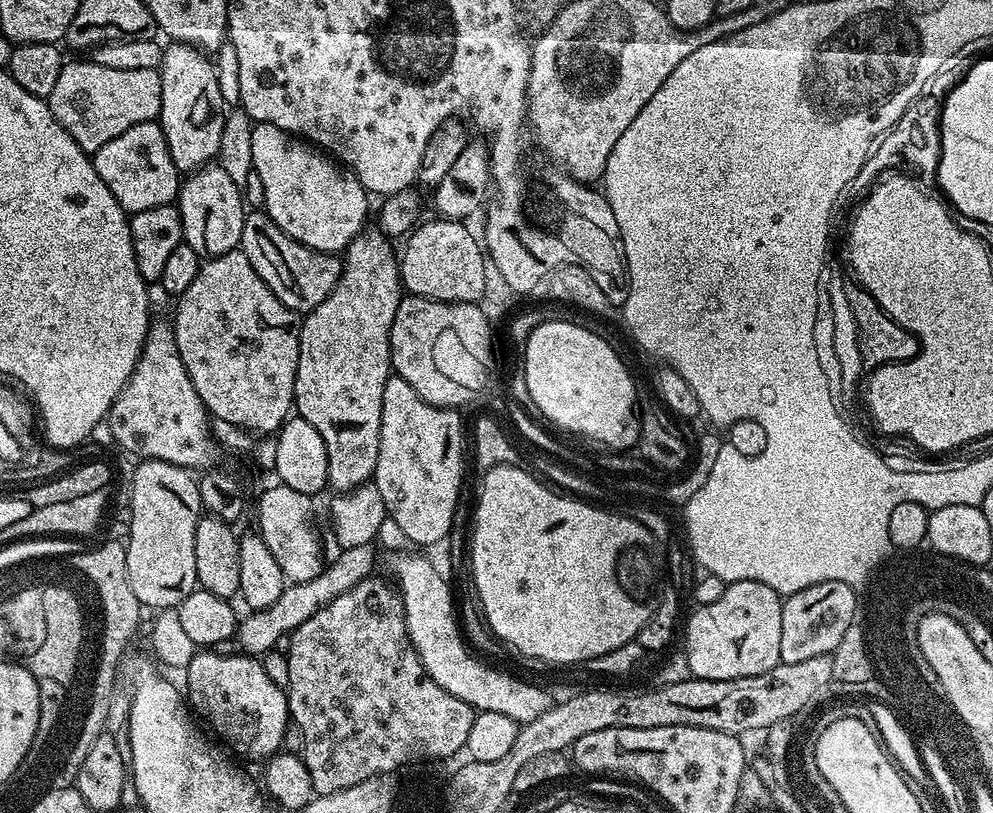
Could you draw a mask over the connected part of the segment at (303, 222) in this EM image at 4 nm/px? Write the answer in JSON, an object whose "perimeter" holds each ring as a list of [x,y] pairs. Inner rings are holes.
{"perimeter":[[[253,123],[250,134],[254,153],[253,172],[262,178],[264,191],[263,211],[290,238],[302,242],[302,246],[310,246],[319,252],[340,254],[359,232],[363,232],[368,220],[369,193],[360,185],[356,173],[349,170],[343,163],[337,162],[329,153],[313,146],[309,141],[292,135],[273,124]]]}

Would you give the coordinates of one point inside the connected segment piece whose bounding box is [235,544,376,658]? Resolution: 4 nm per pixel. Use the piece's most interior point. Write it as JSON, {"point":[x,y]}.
{"point":[260,631]}

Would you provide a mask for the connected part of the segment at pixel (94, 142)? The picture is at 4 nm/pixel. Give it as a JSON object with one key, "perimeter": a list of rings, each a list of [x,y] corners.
{"perimeter":[[[65,63],[58,83],[46,97],[52,115],[68,139],[86,154],[95,154],[110,138],[126,134],[130,126],[156,120],[162,110],[162,78],[157,69],[110,70],[110,66]]]}

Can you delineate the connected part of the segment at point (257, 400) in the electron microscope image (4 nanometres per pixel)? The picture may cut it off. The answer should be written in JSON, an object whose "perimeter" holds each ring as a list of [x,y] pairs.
{"perimeter":[[[239,250],[205,259],[200,265],[198,274],[194,277],[194,282],[179,296],[175,304],[176,320],[173,319],[171,325],[176,335],[178,354],[186,366],[186,374],[190,374],[190,378],[194,382],[194,390],[198,390],[198,396],[202,398],[202,402],[209,413],[215,419],[230,422],[234,426],[245,428],[246,431],[253,434],[279,432],[280,427],[283,426],[285,420],[289,419],[294,408],[294,378],[298,370],[298,354],[300,353],[300,320],[297,313],[290,311],[276,297],[274,290],[270,290],[270,286],[266,286],[266,282],[262,282],[262,278],[258,278],[254,266],[250,266],[250,258],[246,258],[246,254]]]}

